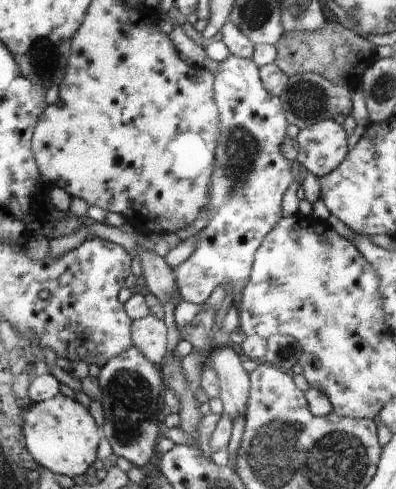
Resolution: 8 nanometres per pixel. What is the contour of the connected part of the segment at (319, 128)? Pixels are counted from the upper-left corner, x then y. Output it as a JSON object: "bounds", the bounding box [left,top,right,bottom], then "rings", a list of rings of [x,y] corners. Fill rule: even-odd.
{"bounds":[296,119,348,178],"rings":[[[332,119],[315,122],[300,129],[296,137],[296,161],[309,173],[321,178],[338,167],[348,153],[348,138],[344,128]]]}

